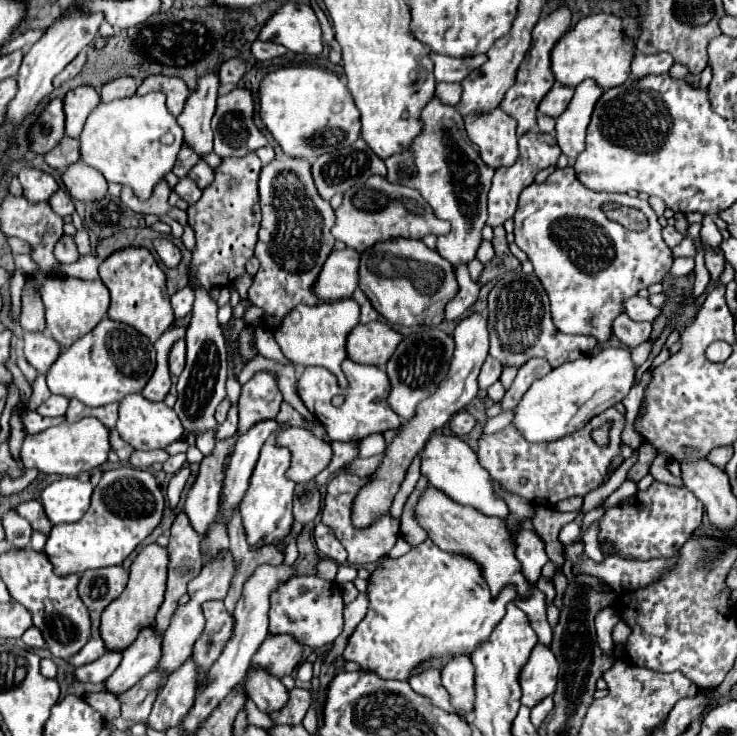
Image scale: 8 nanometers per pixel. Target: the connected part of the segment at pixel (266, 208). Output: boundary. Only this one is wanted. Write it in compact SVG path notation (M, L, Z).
M281 156L263 166L259 174L263 220L255 256L261 266L249 288L249 300L263 310L267 330L277 330L297 304L313 306L319 302L313 294L313 284L333 250L335 238L331 236L331 228L335 224L335 210L317 196L309 168L311 164L307 160Z

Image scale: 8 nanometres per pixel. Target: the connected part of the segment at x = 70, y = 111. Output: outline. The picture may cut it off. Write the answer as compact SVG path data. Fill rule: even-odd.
M79 86L67 92L65 96L65 134L71 138L77 138L81 134L81 128L85 126L87 116L97 108L101 102L99 92L91 86Z

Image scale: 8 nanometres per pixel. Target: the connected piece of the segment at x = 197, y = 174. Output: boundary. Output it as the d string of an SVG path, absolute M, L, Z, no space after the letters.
M199 162L191 172L189 172L191 180L197 182L197 186L203 190L207 188L211 182L213 182L213 170L207 170L207 164L205 162Z

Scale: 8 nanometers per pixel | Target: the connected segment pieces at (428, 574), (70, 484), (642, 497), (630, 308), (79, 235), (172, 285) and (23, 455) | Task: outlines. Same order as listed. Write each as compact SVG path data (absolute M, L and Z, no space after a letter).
M425 540L419 546L411 548L401 558L385 558L369 576L369 610L367 616L359 622L355 632L349 636L349 642L343 650L343 658L357 662L361 670L371 670L383 680L401 680L407 682L411 672L425 660L433 658L453 658L453 656L471 656L481 642L489 638L493 628L505 616L505 608L515 600L513 588L505 588L497 600L493 600L489 586L481 580L481 570L473 560L461 560L461 556L449 556L441 552L433 544L433 540Z
M61 478L43 490L41 502L53 524L77 522L87 512L91 494L91 482L81 482L79 478Z
M653 482L647 492L637 492L605 512L601 518L599 542L609 540L613 550L617 550L617 554L623 558L671 558L677 554L677 548L697 530L701 516L703 504L689 488Z
M639 296L627 298L623 302L623 308L625 308L625 314L631 316L633 320L637 320L637 322L653 322L653 318L657 318L661 314L659 308L651 306L649 300L639 298Z
M78 231L74 235L74 241L80 255L89 254L91 252L90 240L86 231Z
M177 238L175 240L175 244L179 246L179 250L183 252L183 260L181 260L181 264L177 266L177 268L163 268L163 272L167 274L167 292L169 294L175 294L177 290L181 290L181 288L185 288L187 286L187 276L189 276L189 264L191 264L191 252L183 246L183 242Z
M83 418L75 424L61 422L39 434L27 434L19 452L19 460L25 468L37 468L45 474L77 476L79 472L93 470L107 460L109 454L109 430L93 418Z

